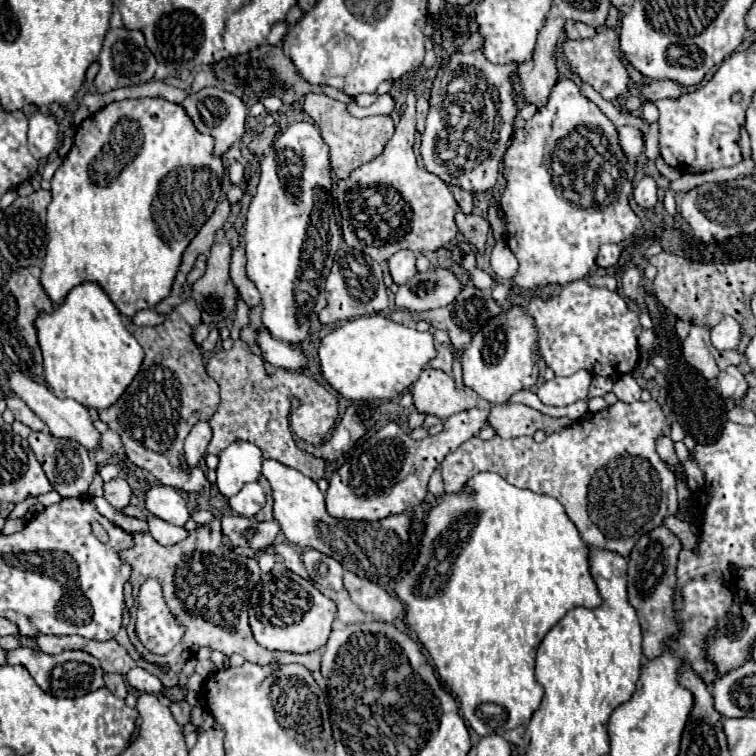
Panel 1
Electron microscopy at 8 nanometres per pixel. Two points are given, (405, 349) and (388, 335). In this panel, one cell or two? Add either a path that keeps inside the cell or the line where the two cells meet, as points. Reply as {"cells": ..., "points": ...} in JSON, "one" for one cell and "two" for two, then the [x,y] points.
{"cells":"one","points":[[396,344]]}

